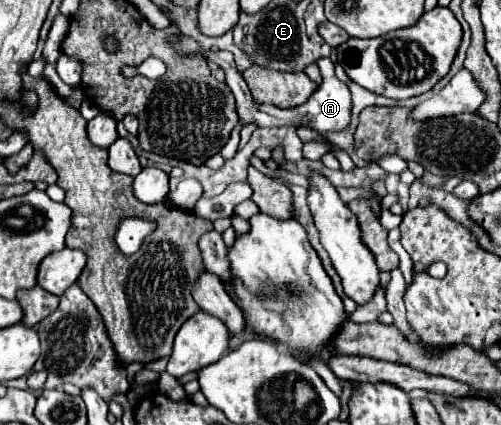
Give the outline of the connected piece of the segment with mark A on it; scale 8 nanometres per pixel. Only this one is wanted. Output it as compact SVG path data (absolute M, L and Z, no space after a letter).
M181 37L181 51L185 53L195 53L204 57L206 60L213 61L217 63L223 71L225 71L225 83L229 85L229 89L233 91L235 99L237 99L237 113L243 121L243 125L247 123L255 123L257 127L309 127L317 133L337 133L337 131L343 131L349 121L351 121L351 91L345 83L341 83L337 77L335 77L335 71L333 71L333 61L331 59L319 59L317 65L319 65L319 71L323 75L323 83L321 87L317 87L317 91L303 103L303 105L297 105L297 107L291 107L291 109L279 109L275 105L261 105L257 103L247 85L245 85L245 79L243 75L237 71L235 67L235 61L233 61L233 55L229 51L204 51L195 43L193 39L189 37Z

